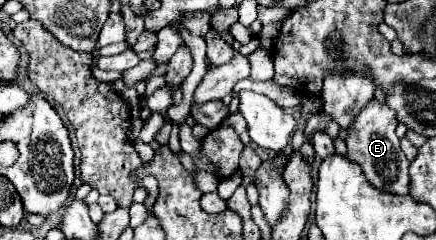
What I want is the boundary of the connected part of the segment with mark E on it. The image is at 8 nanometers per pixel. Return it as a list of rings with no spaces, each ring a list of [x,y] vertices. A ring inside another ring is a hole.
[[[371,100],[361,112],[353,118],[353,124],[347,128],[347,158],[355,160],[367,180],[381,190],[393,192],[393,194],[409,194],[409,160],[399,148],[399,138],[395,136],[397,128],[397,114],[379,100]]]

